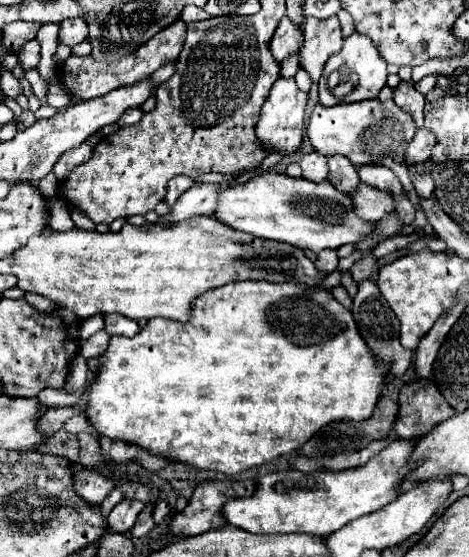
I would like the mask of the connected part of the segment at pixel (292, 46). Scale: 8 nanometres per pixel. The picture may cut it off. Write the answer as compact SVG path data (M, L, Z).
M283 17L269 43L269 49L275 59L283 61L289 55L297 55L301 49L301 43L303 43L303 29L297 27L295 23L289 23L289 19Z

